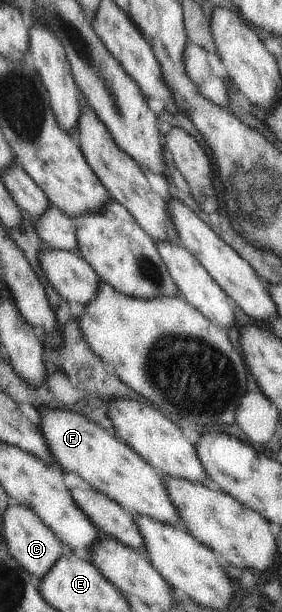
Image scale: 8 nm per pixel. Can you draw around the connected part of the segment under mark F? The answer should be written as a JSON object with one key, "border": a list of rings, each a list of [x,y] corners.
{"border":[[[42,406],[36,407],[36,410],[40,415],[40,423],[36,427],[40,427],[40,435],[48,443],[46,447],[50,449],[50,455],[54,455],[54,464],[58,464],[63,473],[78,475],[132,514],[146,515],[166,525],[184,526],[178,509],[166,491],[163,473],[140,459],[140,455],[120,438],[110,435],[100,425],[73,412],[70,407],[50,409]]]}

